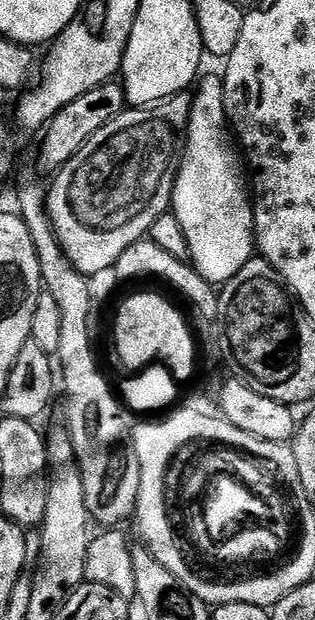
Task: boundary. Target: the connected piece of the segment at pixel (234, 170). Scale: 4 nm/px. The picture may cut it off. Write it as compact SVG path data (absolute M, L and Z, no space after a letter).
M216 73L205 78L198 83L199 91L197 86L191 99L191 109L185 125L187 143L184 146L182 143L181 157L173 174L175 187L171 190L170 209L179 221L181 232L185 234L190 265L194 266L195 271L206 282L222 284L237 276L237 272L241 272L244 264L256 253L255 211L252 195L245 181L245 166L241 161L240 151L233 145L233 134L227 121L222 77Z

